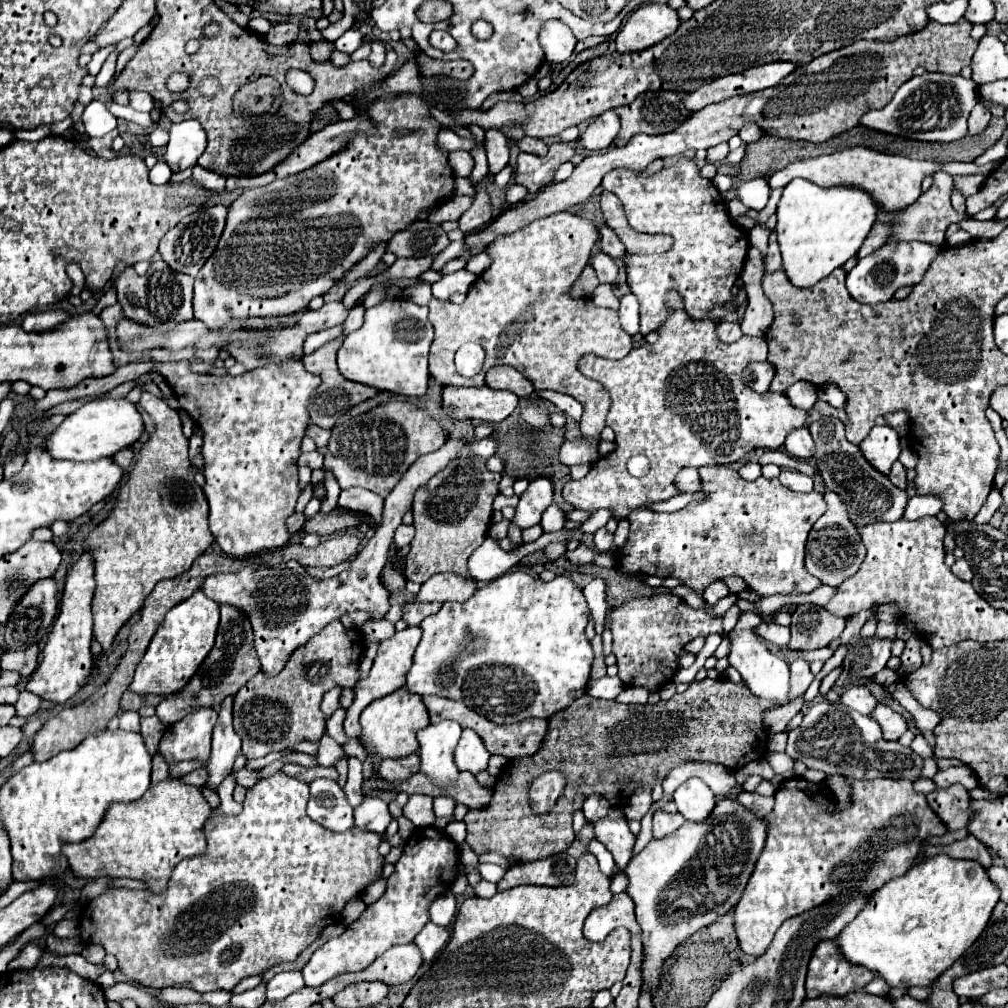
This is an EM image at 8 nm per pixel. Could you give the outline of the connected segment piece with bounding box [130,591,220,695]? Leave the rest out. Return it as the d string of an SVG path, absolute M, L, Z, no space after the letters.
M196 591L186 601L174 605L162 625L158 627L156 635L150 641L142 661L136 667L134 679L130 689L136 693L156 693L156 695L170 695L178 691L178 687L186 685L186 679L194 675L202 657L206 657L214 645L216 629L220 621L220 607L212 599L208 599L202 591Z

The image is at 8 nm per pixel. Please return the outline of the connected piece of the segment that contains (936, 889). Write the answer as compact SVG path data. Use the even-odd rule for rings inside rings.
M936 855L922 859L906 875L900 875L878 889L856 915L856 919L850 921L834 937L834 941L846 961L872 971L890 987L928 987L980 937L996 903L998 887L990 883L986 869L980 863Z

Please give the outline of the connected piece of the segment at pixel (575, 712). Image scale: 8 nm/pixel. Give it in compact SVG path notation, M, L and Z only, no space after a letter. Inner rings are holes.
M702 679L688 685L688 689L682 695L674 695L668 701L658 701L654 705L626 705L618 701L606 701L596 699L588 693L578 697L570 707L554 713L548 719L548 733L540 745L540 749L522 759L512 759L504 773L498 777L494 785L492 801L482 809L470 809L464 817L468 825L466 843L472 847L476 855L496 851L504 855L506 859L514 863L530 863L538 859L546 859L554 853L562 853L568 849L568 845L574 839L572 831L572 813L582 807L584 799L588 795L602 795L610 801L612 807L618 803L622 805L626 801L626 795L630 791L636 791L640 785L658 785L666 777L666 773L688 761L706 761L706 763L720 763L726 769L740 769L746 763L754 759L762 759L768 751L766 741L768 733L762 725L762 713L766 709L772 709L772 703L766 703L764 699L758 699L750 693L744 685L734 685L728 679ZM548 771L560 771L566 777L566 787L562 795L558 797L554 809L550 813L538 815L530 809L528 803L528 789L532 781Z

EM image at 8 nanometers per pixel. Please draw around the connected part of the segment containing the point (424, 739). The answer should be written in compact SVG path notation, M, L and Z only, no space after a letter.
M440 721L418 731L420 743L420 773L438 789L456 785L460 769L454 763L454 749L460 739L460 725L454 721Z

